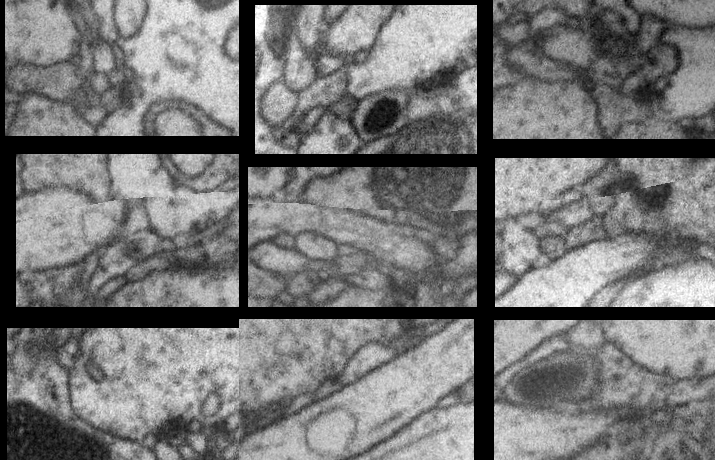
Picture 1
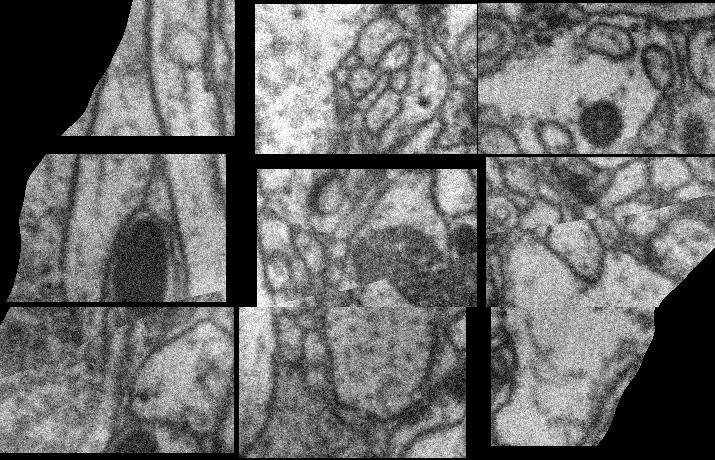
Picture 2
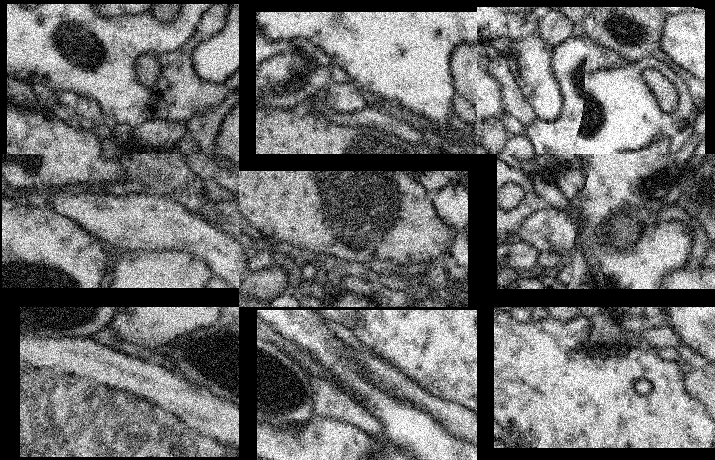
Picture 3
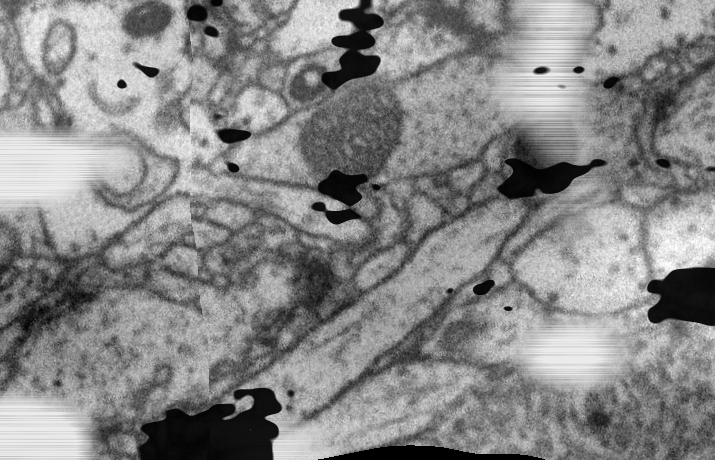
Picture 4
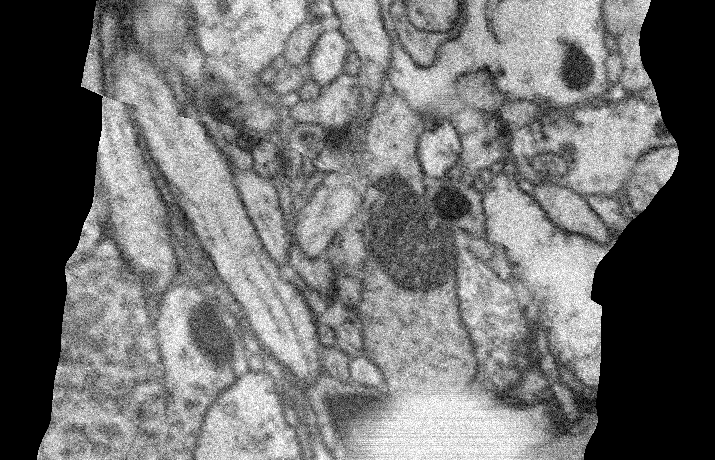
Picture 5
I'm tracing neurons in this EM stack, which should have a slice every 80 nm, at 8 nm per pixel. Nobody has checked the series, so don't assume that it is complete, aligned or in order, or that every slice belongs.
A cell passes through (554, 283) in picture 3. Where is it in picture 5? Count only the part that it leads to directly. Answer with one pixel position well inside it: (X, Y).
(296, 49)

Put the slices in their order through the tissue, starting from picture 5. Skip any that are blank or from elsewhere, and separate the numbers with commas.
5, 4, 1, 2, 3

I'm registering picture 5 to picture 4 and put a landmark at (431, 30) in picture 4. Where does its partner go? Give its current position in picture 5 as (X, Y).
(501, 338)

